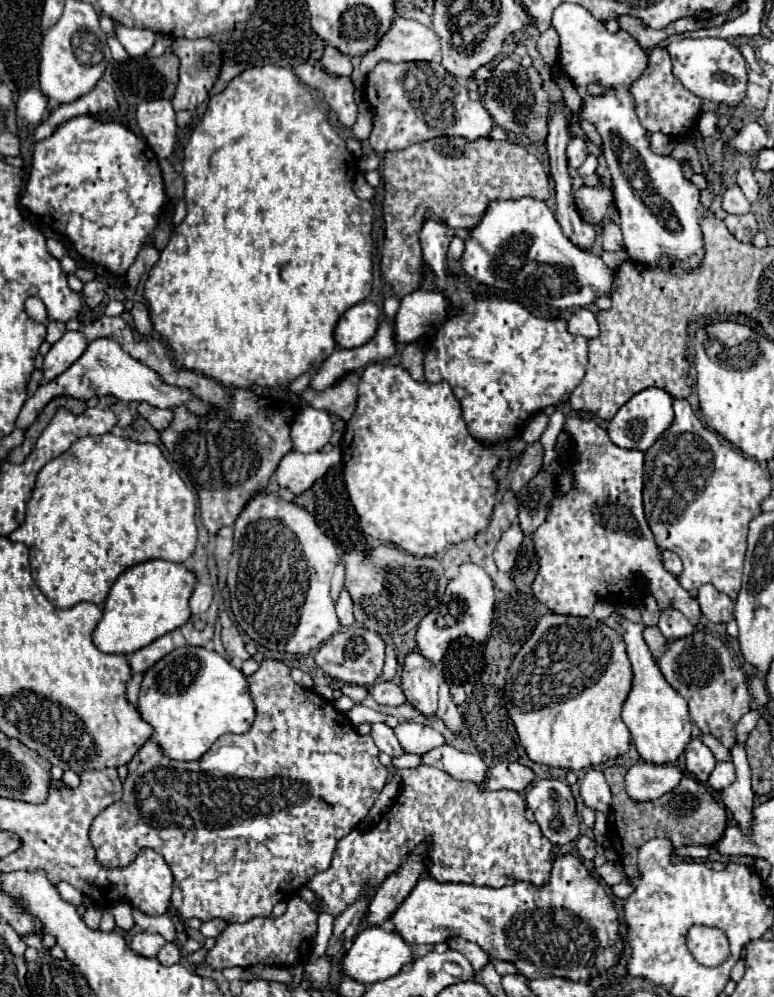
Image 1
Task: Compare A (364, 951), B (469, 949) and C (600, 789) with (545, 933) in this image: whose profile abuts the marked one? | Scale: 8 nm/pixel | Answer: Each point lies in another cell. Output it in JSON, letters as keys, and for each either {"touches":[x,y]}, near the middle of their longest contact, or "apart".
{"A":{"touches":[402,938]},"B":{"touches":[472,942]},"C":"apart"}

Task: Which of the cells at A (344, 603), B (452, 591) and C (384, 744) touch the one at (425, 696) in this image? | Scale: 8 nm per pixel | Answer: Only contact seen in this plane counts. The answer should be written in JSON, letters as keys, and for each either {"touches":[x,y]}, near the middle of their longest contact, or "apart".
{"A":"apart","B":{"touches":[426,658]},"C":"apart"}

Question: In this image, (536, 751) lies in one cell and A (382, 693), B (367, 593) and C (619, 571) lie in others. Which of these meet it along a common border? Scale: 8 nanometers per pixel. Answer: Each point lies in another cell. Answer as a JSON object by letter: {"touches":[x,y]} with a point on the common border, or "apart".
{"A":"apart","B":"apart","C":{"touches":[569,614]}}

